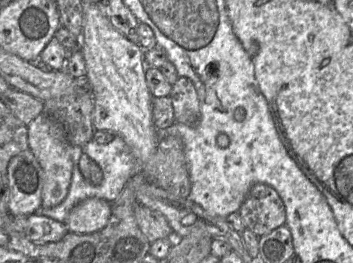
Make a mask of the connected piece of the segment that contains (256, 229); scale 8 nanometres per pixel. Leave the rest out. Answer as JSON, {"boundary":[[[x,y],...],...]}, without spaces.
{"boundary":[[[255,184],[248,192],[238,213],[245,227],[258,237],[285,225],[286,212],[276,190],[266,184]]]}

